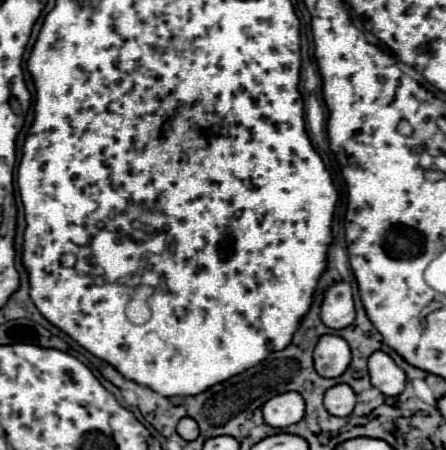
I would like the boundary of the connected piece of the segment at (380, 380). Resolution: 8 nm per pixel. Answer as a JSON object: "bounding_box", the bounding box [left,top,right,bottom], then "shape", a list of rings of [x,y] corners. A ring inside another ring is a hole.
{"bounding_box":[369,351,405,397],"shape":[[[377,351],[369,357],[369,375],[373,387],[387,397],[395,397],[405,389],[405,371],[397,367],[395,361],[383,351]]]}

